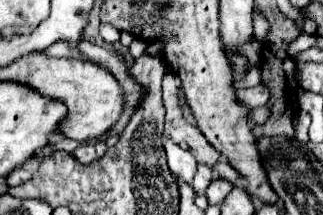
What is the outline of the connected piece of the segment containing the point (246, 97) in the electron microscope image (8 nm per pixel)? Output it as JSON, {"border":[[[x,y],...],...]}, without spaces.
{"border":[[[260,83],[260,85],[256,85],[256,87],[236,89],[236,97],[238,97],[240,101],[244,101],[250,109],[254,109],[254,107],[266,105],[268,99],[270,99],[270,93],[268,93],[268,87]]]}

